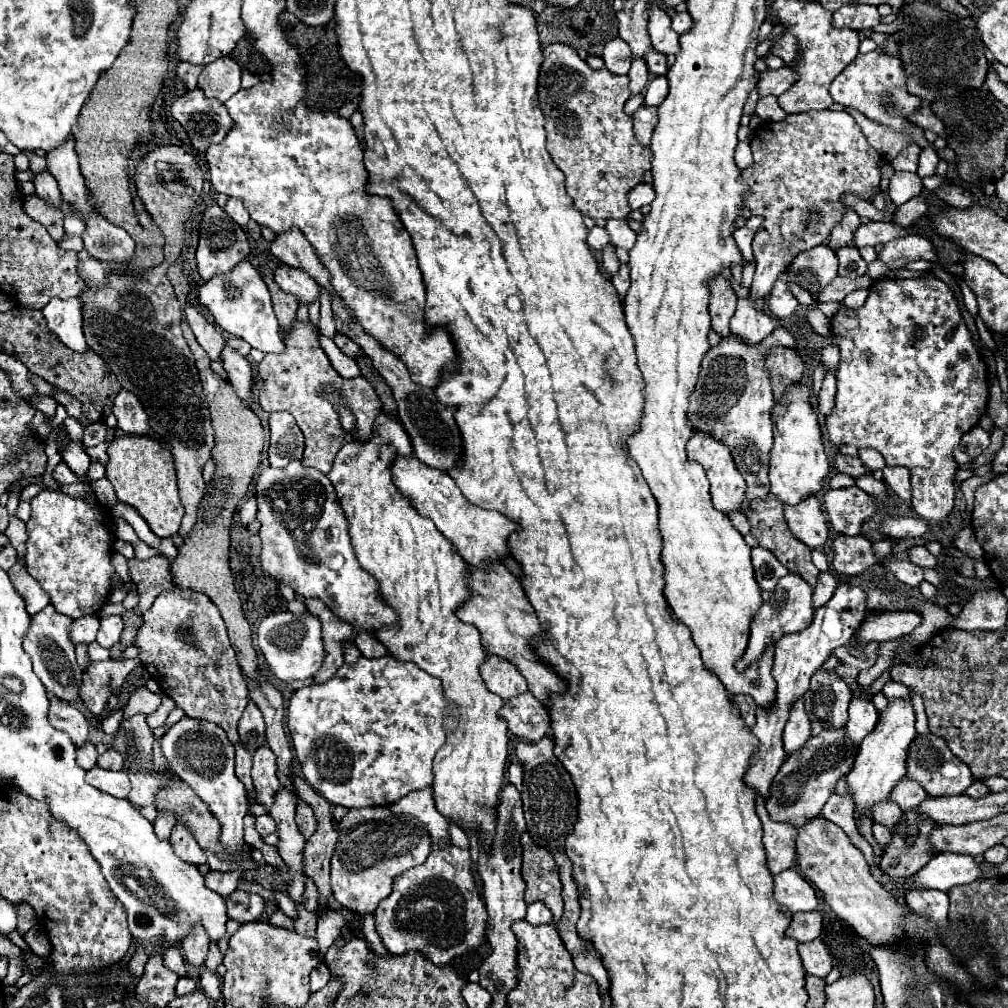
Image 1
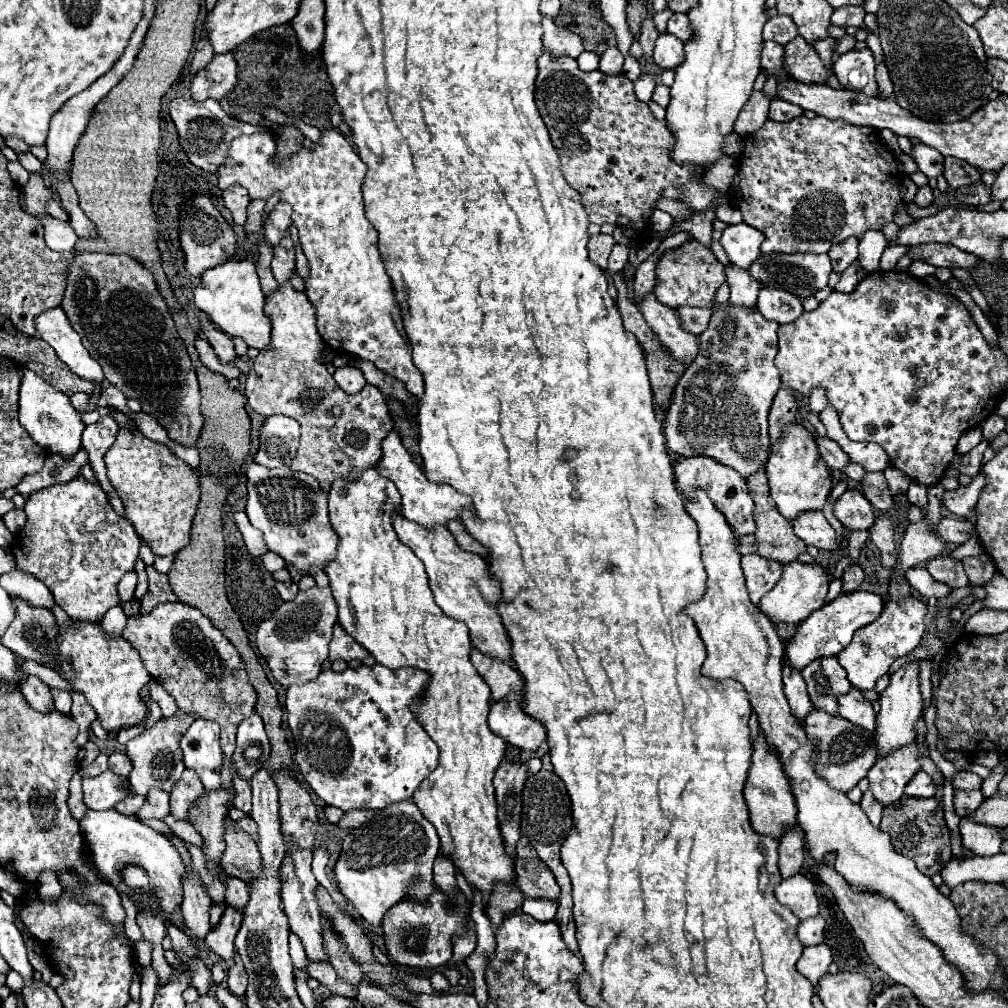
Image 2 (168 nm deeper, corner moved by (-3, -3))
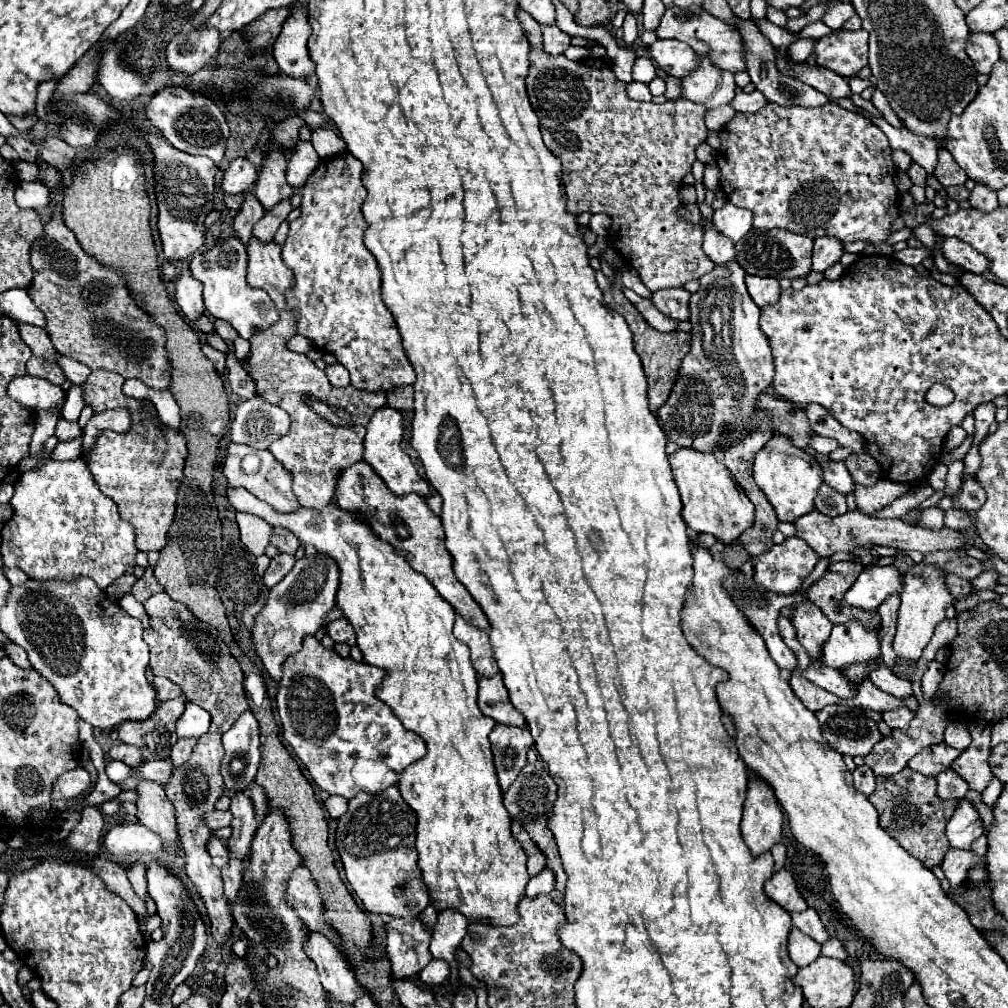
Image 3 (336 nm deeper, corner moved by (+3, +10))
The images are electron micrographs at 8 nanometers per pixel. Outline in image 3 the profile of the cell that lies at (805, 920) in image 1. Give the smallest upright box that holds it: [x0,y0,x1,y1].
[791,909,829,943]

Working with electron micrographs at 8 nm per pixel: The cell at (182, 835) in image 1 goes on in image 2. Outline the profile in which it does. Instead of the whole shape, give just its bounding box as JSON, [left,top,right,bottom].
[171,770,203,820]

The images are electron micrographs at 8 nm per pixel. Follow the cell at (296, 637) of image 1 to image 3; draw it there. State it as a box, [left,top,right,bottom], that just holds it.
[253,553,339,681]

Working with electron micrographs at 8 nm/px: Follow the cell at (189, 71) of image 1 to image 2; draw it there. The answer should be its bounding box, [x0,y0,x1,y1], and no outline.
[191,36,213,76]

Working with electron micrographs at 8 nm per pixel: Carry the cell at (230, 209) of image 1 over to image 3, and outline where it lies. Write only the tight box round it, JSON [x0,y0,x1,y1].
[221,157,257,195]

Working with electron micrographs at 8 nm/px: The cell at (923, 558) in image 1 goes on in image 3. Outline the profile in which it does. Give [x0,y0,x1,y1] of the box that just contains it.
[925,551,983,579]

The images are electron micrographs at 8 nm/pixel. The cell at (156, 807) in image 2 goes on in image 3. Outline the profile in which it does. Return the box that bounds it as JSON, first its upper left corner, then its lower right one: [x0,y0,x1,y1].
[137,759,173,783]

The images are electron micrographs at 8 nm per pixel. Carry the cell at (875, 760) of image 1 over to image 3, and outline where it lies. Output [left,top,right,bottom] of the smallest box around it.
[893,563,955,673]

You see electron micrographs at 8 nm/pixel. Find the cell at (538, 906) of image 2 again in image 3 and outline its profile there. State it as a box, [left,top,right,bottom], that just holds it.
[525,867,555,897]

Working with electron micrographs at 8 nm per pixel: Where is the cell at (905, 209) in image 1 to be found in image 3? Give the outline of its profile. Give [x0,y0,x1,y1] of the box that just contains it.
[907,163,927,185]

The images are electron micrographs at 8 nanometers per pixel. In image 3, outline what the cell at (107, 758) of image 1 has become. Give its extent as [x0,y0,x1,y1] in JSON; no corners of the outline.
[109,743,145,767]

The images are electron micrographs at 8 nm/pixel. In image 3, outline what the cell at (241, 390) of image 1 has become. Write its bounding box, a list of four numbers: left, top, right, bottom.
[175,269,205,321]

